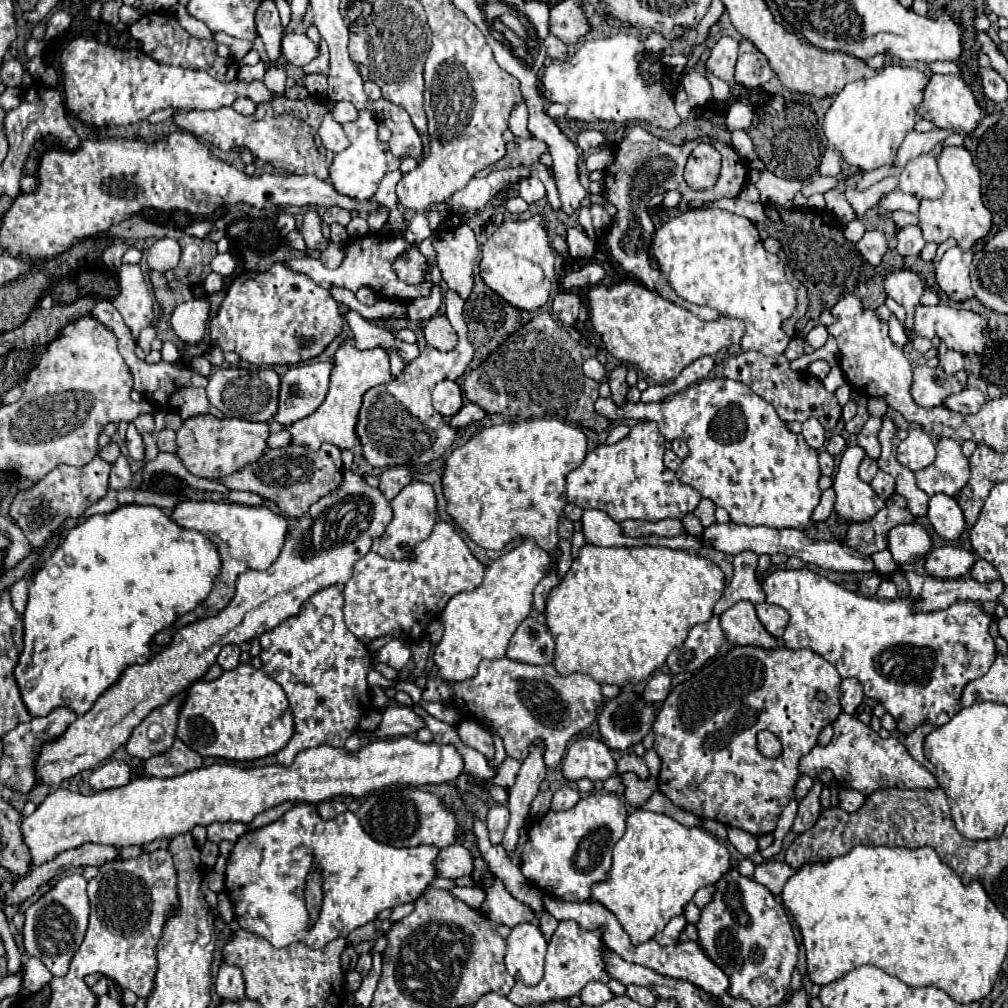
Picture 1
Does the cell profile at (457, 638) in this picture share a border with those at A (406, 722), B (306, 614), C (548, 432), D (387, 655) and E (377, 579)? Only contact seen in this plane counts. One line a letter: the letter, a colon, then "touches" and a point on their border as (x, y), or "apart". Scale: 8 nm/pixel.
A: apart
B: apart
C: touches (539, 547)
D: apart
E: touches (463, 590)

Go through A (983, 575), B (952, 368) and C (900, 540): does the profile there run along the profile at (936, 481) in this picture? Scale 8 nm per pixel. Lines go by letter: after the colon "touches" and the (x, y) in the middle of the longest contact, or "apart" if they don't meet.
A: apart
B: apart
C: apart

